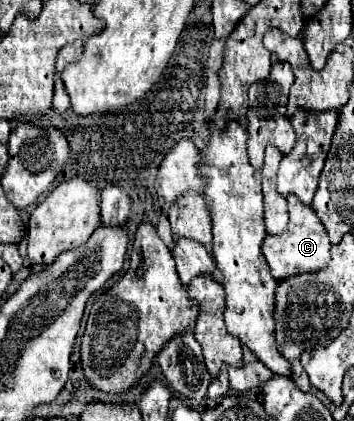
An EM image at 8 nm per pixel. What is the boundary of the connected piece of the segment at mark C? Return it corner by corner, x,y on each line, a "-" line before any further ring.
288,195
288,213
290,213
290,221
288,221
286,231
278,237
268,235
262,245
262,253
270,265
270,273
278,281
282,281
290,275
316,273
330,263
330,241
328,241
326,229
322,227
320,219
316,217
314,209
310,205
300,203
296,199
296,195

